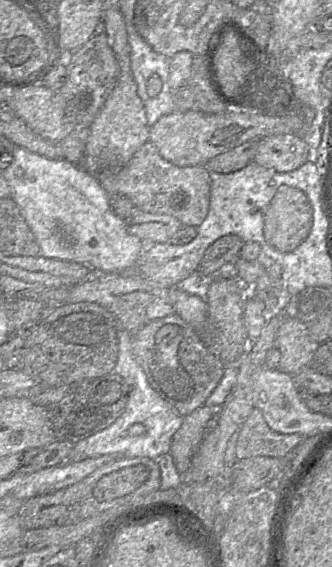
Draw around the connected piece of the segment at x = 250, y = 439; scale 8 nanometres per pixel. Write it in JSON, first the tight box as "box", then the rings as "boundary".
{"box":[235,408,302,460],"boundary":[[[253,408],[243,423],[235,447],[237,460],[265,456],[283,458],[302,440],[299,434],[280,434],[266,423],[261,410]]]}

